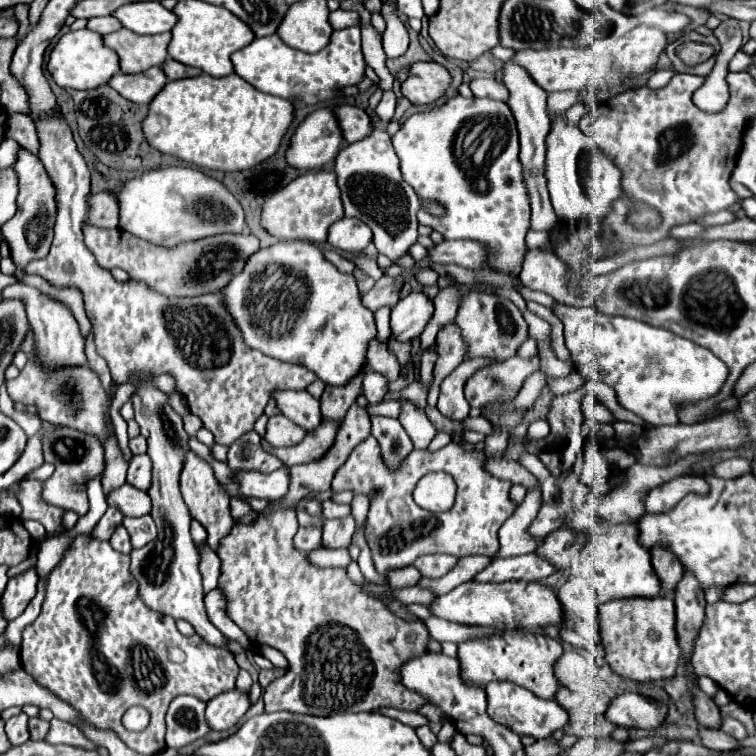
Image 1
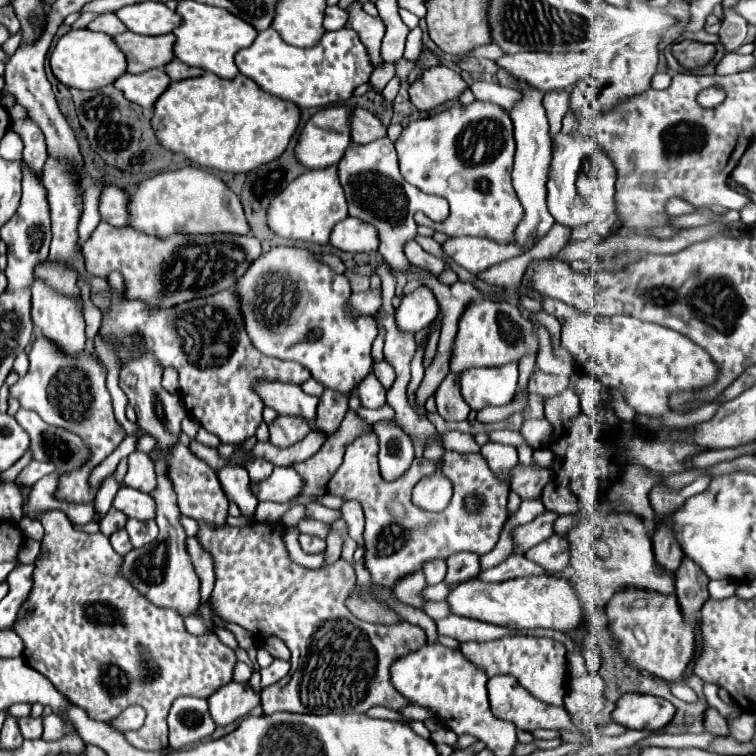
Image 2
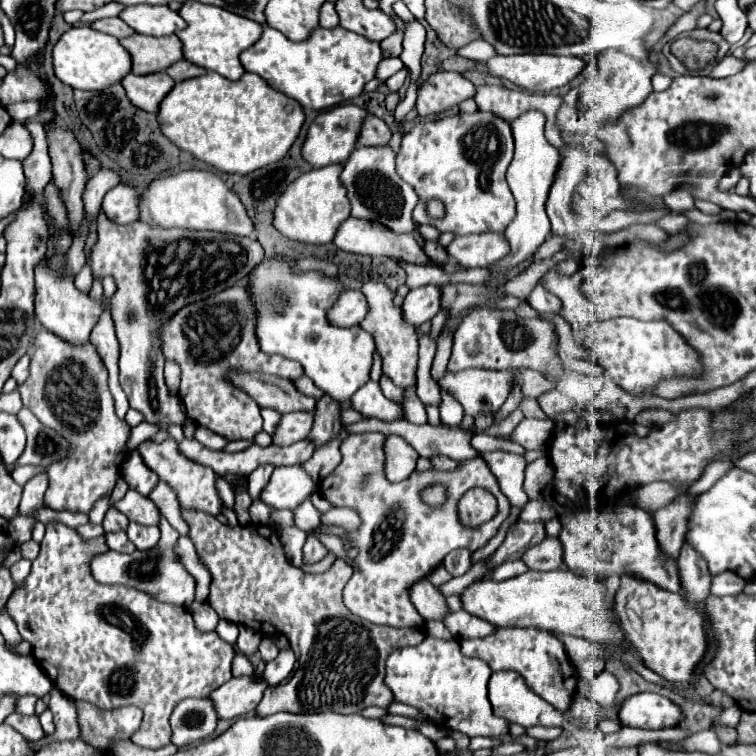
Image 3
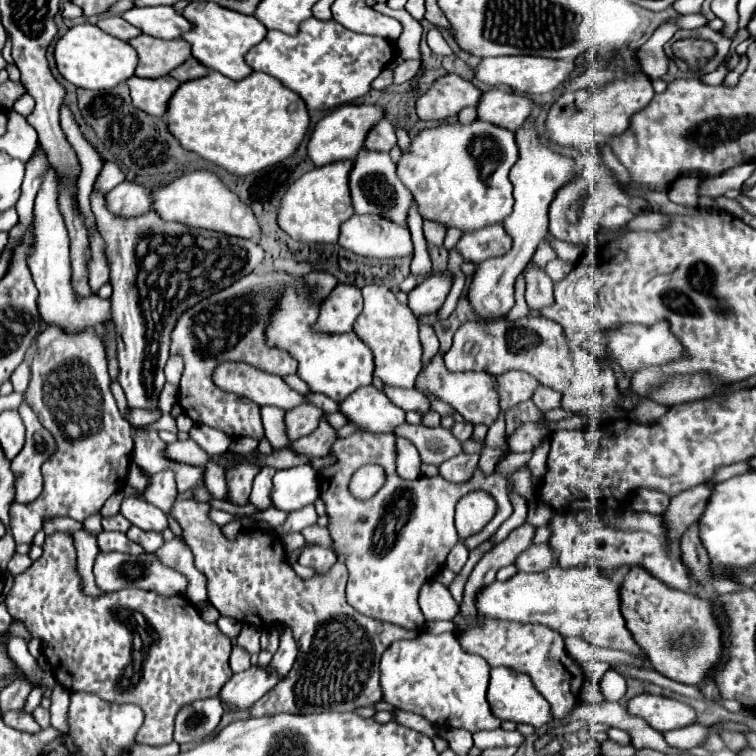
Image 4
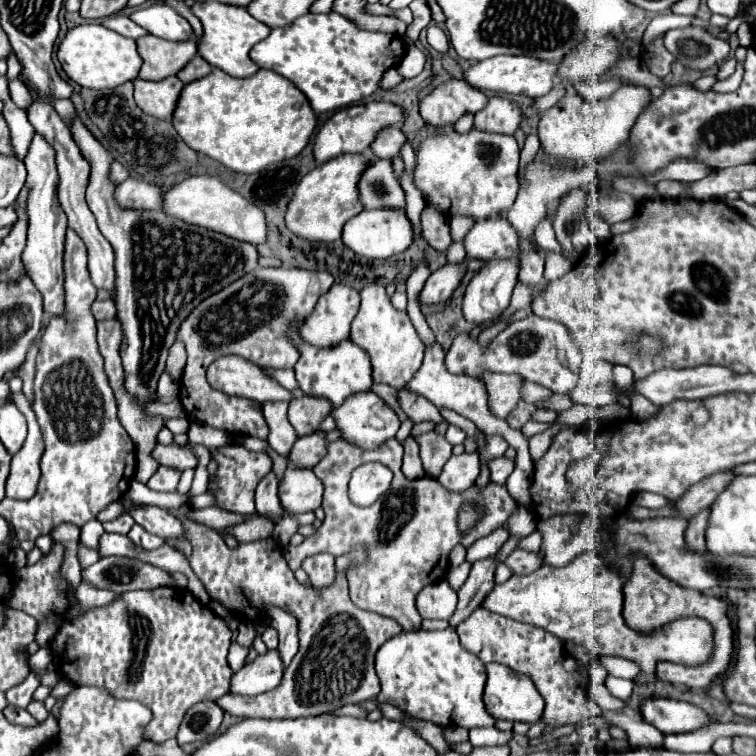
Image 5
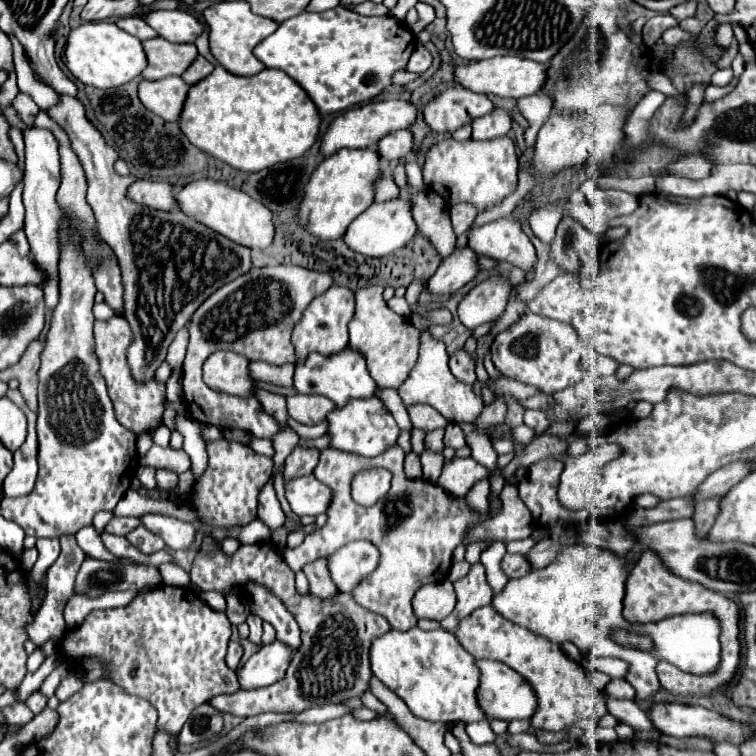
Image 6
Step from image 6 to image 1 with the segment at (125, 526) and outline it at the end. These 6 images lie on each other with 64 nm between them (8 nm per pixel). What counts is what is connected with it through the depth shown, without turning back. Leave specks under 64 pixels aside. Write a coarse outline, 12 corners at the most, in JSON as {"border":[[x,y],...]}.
{"border":[[108,508],[92,536],[110,540],[112,532],[122,524],[124,514]]}

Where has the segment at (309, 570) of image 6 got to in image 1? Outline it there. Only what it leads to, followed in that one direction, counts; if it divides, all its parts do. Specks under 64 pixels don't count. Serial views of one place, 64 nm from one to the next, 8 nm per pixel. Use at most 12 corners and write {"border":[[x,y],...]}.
{"border":[[298,528],[294,546],[316,550],[322,544],[322,530]]}

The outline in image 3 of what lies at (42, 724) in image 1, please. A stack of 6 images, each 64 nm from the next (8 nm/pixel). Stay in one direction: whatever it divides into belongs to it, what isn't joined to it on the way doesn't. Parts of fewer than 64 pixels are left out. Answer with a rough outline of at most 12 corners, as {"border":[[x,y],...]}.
{"border":[[12,712],[4,724],[12,724],[32,742],[44,738],[38,716]]}

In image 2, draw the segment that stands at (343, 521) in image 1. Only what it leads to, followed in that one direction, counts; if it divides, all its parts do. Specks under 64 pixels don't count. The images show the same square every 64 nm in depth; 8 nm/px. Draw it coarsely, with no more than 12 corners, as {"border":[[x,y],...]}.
{"border":[[338,520],[331,524],[326,538],[325,566],[341,557],[343,534]]}

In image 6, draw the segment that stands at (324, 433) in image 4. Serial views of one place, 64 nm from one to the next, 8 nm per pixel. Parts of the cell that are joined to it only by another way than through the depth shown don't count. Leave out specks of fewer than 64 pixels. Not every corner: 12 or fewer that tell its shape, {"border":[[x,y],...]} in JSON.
{"border":[[294,448],[284,462],[284,484],[308,476],[318,464],[318,452]]}

